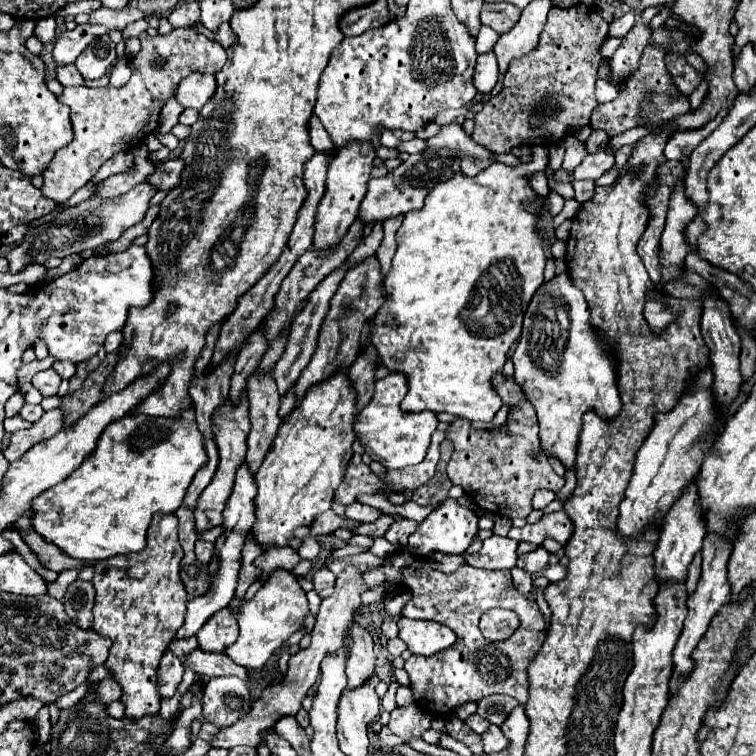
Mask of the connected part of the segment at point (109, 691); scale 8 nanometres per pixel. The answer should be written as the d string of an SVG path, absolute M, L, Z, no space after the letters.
M100 680L98 682L98 688L94 692L98 694L98 698L104 704L110 704L114 700L120 700L120 688L118 688L118 684L114 684L114 680Z

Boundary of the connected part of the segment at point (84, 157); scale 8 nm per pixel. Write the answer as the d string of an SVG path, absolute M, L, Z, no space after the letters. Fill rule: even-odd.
M174 30L168 36L148 36L140 34L142 50L136 58L130 60L132 76L128 84L120 88L88 88L74 86L64 88L58 100L72 110L72 126L74 140L56 152L50 166L44 170L44 186L42 192L46 198L62 204L66 202L78 188L92 180L98 168L118 154L120 150L130 150L140 144L140 140L152 134L158 128L158 118L164 102L174 94L178 82L186 78L194 70L204 70L206 74L216 74L222 64L226 64L226 50L208 38L190 38L188 30ZM158 58L166 58L168 64L156 66Z

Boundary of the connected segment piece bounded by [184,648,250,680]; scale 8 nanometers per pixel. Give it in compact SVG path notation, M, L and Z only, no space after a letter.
M196 648L188 654L188 658L184 660L184 664L188 664L188 668L192 668L198 676L240 676L242 680L250 680L246 668L234 664L226 654L222 652L204 652L202 648Z

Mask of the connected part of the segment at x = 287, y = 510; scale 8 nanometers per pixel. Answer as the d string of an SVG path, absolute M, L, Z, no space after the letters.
M338 372L336 376L328 378L322 384L314 384L306 392L300 406L294 408L290 416L282 420L270 452L266 454L260 470L256 472L258 496L254 500L256 504L254 534L264 550L272 546L286 546L288 540L294 536L296 528L308 526L318 514L330 508L334 492L342 482L342 476L352 458L352 442L356 438L352 432L354 418L356 418L356 392L348 382L348 374Z

